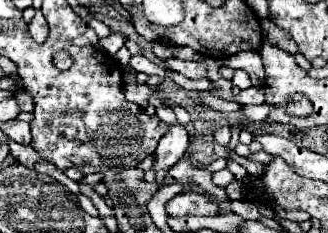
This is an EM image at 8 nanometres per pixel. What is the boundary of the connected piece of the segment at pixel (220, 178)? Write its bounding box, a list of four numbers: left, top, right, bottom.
[211,168,235,188]

